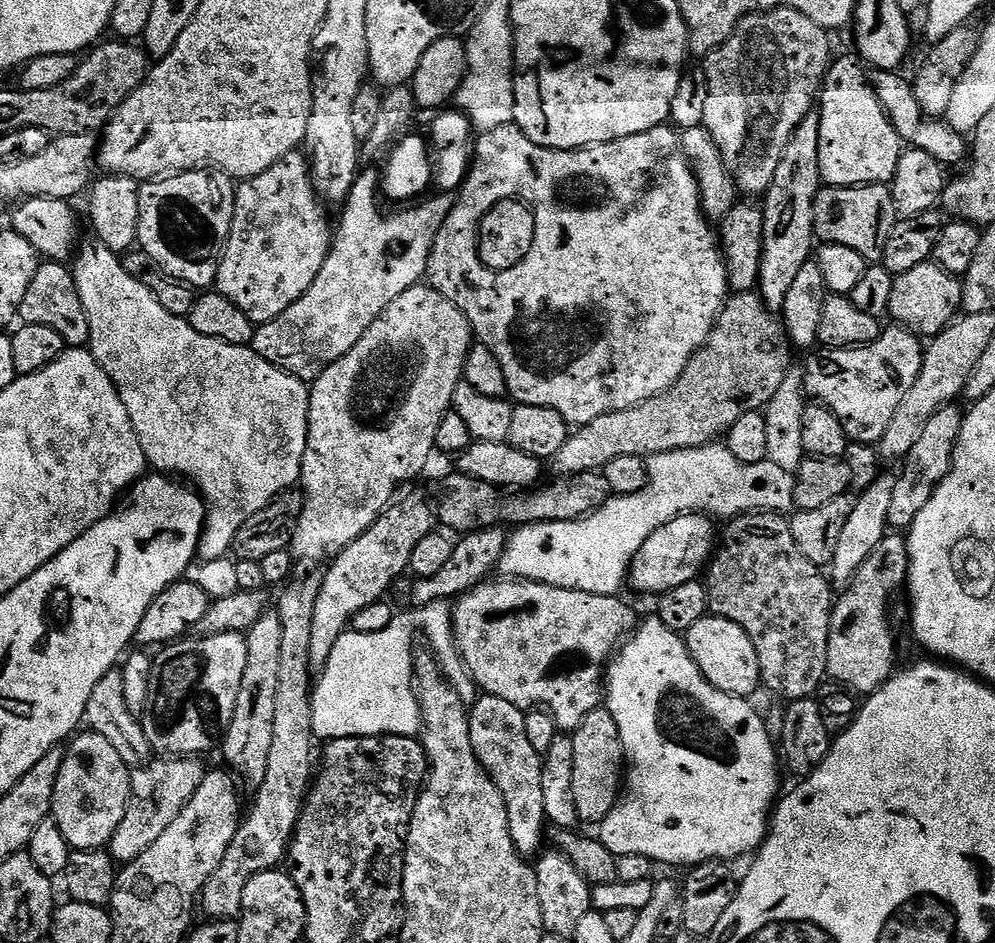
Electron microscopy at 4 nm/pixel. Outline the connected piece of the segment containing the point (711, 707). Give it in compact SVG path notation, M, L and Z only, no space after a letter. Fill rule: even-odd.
M651 619L645 624L643 621L636 631L627 637L626 643L617 651L606 669L606 707L617 722L628 769L626 783L622 788L623 795L610 810L609 816L599 825L598 838L604 843L606 850L613 852L617 858L626 854L642 854L657 865L688 864L687 866L695 866L704 864L707 860L733 862L732 860L746 855L747 852L755 853L770 831L770 817L782 792L782 787L780 788L782 764L778 759L777 741L774 739L773 733L772 736L768 733L768 728L764 725L763 718L756 713L751 699L743 696L731 696L715 688L702 674L702 670L698 670L685 637L679 632L672 632L670 626L666 626L660 619Z

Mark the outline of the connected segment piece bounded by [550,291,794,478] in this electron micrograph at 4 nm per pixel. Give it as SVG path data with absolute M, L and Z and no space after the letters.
M759 291L738 292L729 295L724 308L716 318L712 333L700 351L692 355L692 360L686 370L662 394L650 398L633 408L618 410L610 414L602 414L602 418L594 418L594 422L581 424L569 435L566 446L553 456L550 467L560 478L578 476L582 472L599 472L614 458L649 457L666 454L674 450L690 450L701 448L707 444L719 441L742 418L742 414L759 412L778 393L778 388L786 379L786 374L794 365L794 349L788 341L788 329L784 327L783 319L773 309L767 308Z

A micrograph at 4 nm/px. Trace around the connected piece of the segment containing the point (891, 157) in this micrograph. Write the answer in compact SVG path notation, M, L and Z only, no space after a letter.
M837 55L829 63L818 93L819 103L821 106L824 103L818 110L820 179L834 188L858 188L862 184L891 185L902 151L900 131L889 120L888 111L872 86L869 69L859 55L851 55Z

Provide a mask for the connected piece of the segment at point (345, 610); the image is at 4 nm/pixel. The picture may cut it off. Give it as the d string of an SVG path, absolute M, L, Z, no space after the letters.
M416 492L405 500L399 500L389 504L376 519L374 526L370 526L366 534L362 534L362 538L350 542L350 546L346 546L346 550L339 552L327 565L328 573L323 573L317 608L314 609L314 627L310 637L312 669L323 670L338 638L349 631L351 624L348 623L359 612L374 607L387 594L388 587L403 572L409 571L414 546L418 546L418 542L422 542L426 534L434 531L434 508L424 501L422 493Z

